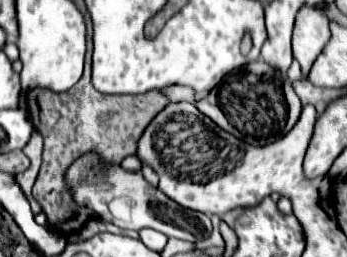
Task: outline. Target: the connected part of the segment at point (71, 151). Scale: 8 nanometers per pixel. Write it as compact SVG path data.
M91 25L87 33L87 57L85 73L75 87L65 93L55 93L51 89L31 89L27 91L27 111L35 125L35 131L41 133L43 145L43 163L33 187L33 197L43 207L49 223L69 235L85 225L89 217L95 217L93 211L75 207L75 201L69 195L69 189L63 179L63 171L79 157L89 151L97 151L101 159L111 163L121 163L123 157L137 151L137 139L145 131L147 123L169 103L161 89L147 91L141 95L103 95L91 85Z

